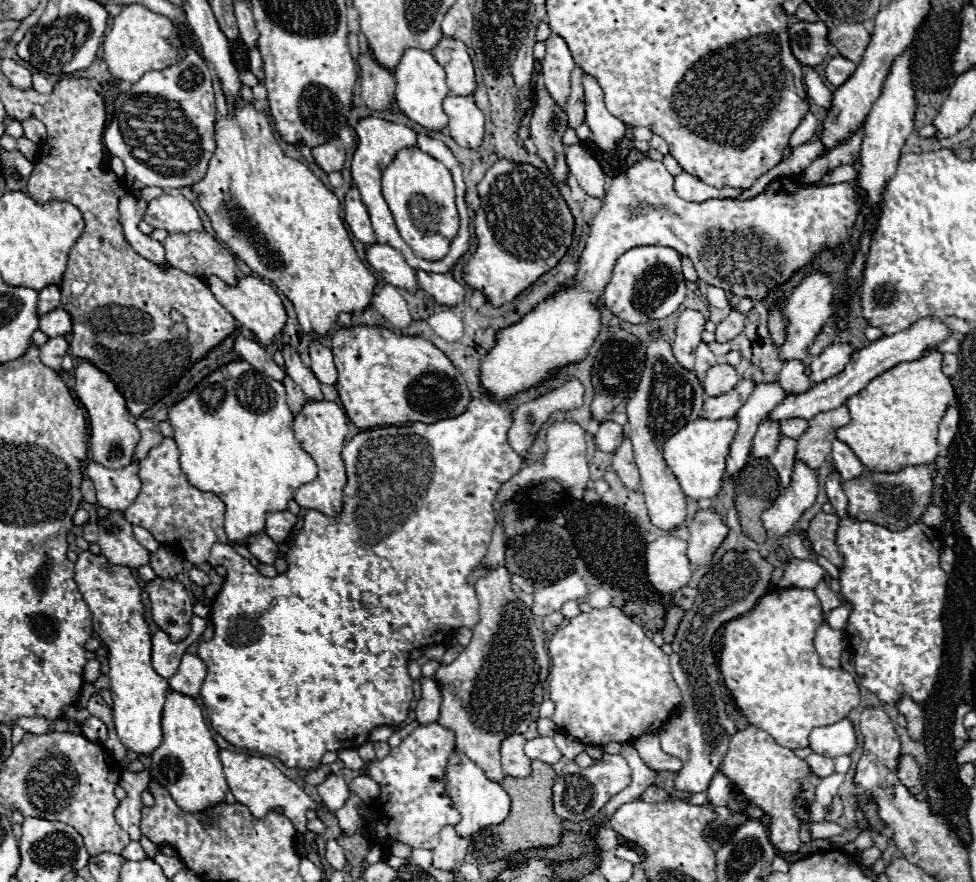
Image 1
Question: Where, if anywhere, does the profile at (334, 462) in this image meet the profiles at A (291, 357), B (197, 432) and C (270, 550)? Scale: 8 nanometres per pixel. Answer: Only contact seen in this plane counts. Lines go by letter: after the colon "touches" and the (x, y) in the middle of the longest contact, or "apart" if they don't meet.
A: touches (315, 400)
B: touches (308, 455)
C: apart

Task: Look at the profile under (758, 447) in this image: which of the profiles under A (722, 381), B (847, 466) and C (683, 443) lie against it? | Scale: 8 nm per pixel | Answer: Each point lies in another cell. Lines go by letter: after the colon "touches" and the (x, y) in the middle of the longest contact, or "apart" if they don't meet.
A: apart
B: apart
C: apart

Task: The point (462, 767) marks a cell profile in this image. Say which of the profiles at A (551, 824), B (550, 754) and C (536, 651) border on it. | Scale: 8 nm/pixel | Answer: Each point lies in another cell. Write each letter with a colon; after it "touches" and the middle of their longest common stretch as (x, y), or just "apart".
A: touches (503, 819)
B: apart
C: touches (478, 767)

